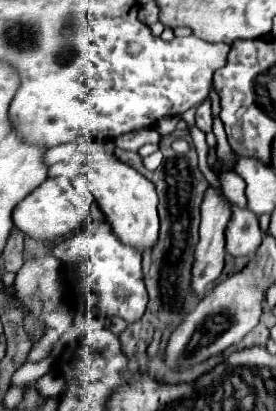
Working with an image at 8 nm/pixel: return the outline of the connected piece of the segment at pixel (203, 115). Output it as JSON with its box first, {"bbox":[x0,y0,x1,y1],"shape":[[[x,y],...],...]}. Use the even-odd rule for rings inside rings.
{"bbox":[196,99,212,131],"shape":[[[210,99],[198,105],[196,109],[196,127],[202,131],[212,131],[212,111],[210,111]]]}

